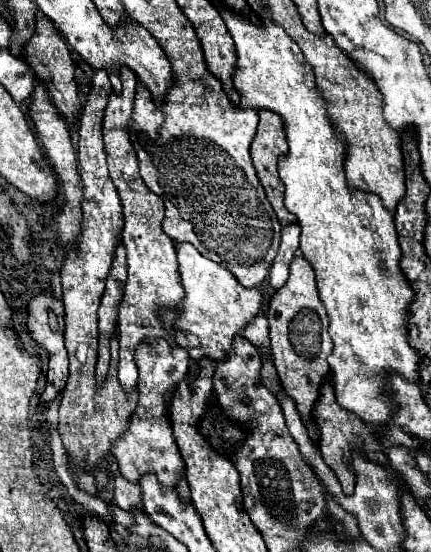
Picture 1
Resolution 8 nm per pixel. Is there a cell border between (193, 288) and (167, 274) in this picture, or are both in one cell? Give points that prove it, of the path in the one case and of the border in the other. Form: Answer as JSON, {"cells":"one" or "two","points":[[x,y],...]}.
{"cells":"two","points":[[175,244],[176,255],[178,260],[178,273],[180,274],[180,279],[183,287],[183,301],[179,308],[164,307],[159,312],[159,315]]}

